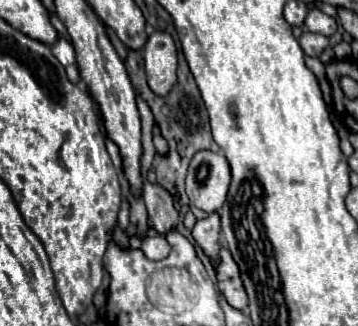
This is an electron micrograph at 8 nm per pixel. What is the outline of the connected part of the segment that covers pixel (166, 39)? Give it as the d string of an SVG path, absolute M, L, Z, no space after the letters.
M164 31L152 33L144 45L144 67L148 87L156 95L166 97L166 93L170 93L176 83L176 65L174 39Z

